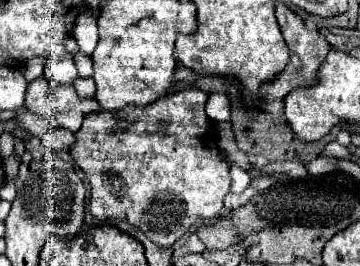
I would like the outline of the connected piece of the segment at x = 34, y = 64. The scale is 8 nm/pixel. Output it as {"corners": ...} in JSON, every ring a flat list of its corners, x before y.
{"corners":[[33,57,29,59,22,67,22,73,27,81,32,81,43,74,45,59,42,57]]}

